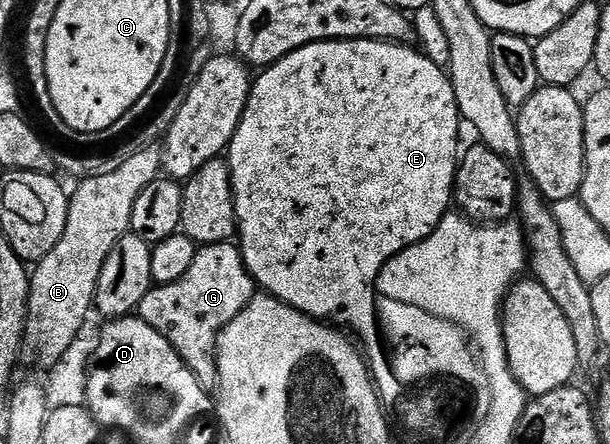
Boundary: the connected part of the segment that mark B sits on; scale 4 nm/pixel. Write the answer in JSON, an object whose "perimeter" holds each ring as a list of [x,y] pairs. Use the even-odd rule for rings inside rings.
{"perimeter":[[[151,145],[134,150],[130,158],[119,164],[119,168],[80,179],[76,183],[77,191],[69,194],[63,236],[59,236],[59,244],[55,244],[55,248],[32,267],[29,280],[24,345],[45,368],[59,361],[71,347],[83,322],[90,317],[95,306],[99,272],[103,272],[111,248],[119,244],[124,234],[130,233],[133,205],[139,192],[155,181],[162,170],[160,149]]]}

